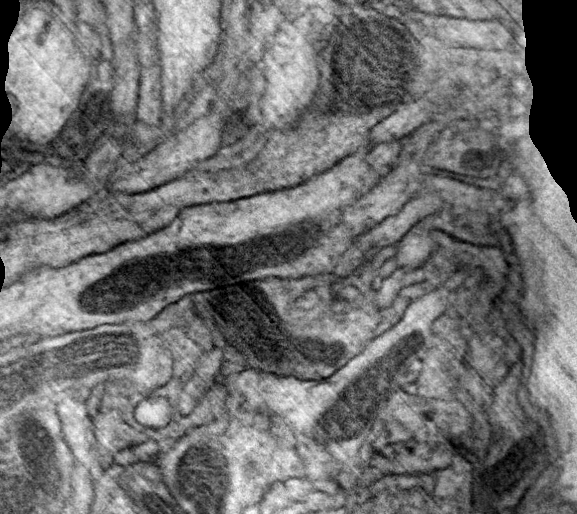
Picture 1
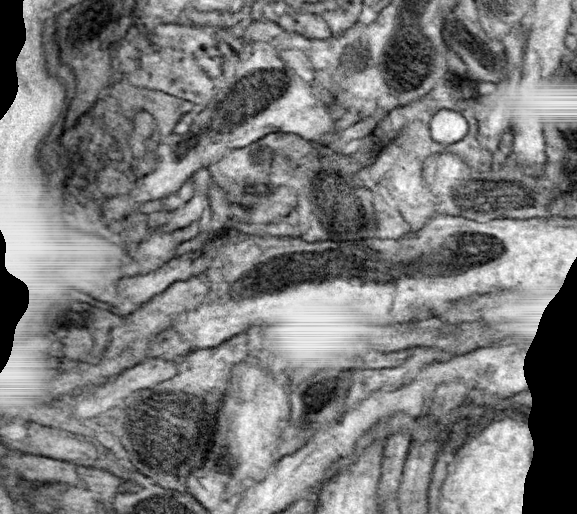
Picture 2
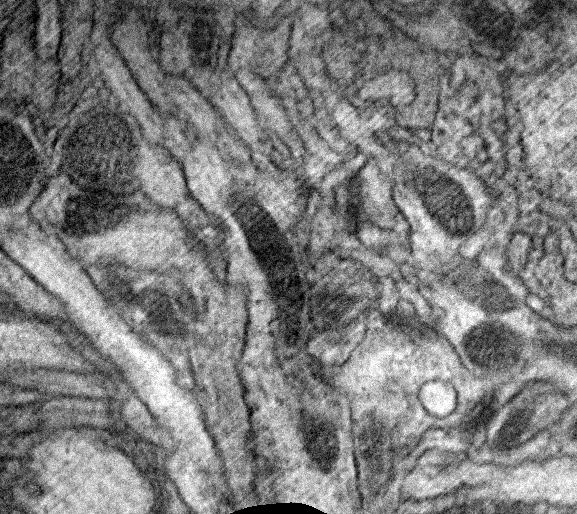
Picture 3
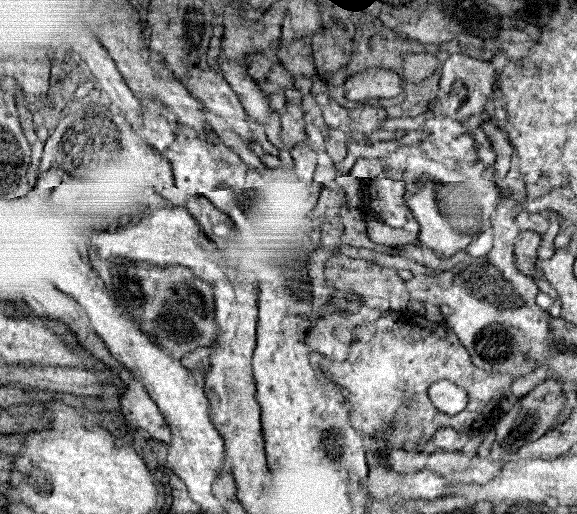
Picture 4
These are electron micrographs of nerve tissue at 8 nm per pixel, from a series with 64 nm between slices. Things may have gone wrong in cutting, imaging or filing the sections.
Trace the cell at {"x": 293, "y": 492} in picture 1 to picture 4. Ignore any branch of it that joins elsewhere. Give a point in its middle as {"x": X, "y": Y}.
{"x": 526, "y": 243}

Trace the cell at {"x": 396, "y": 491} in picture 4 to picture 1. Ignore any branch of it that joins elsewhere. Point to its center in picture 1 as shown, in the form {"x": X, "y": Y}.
{"x": 76, "y": 427}

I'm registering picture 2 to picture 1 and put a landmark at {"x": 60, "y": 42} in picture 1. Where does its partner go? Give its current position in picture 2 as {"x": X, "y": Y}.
{"x": 478, "y": 508}

